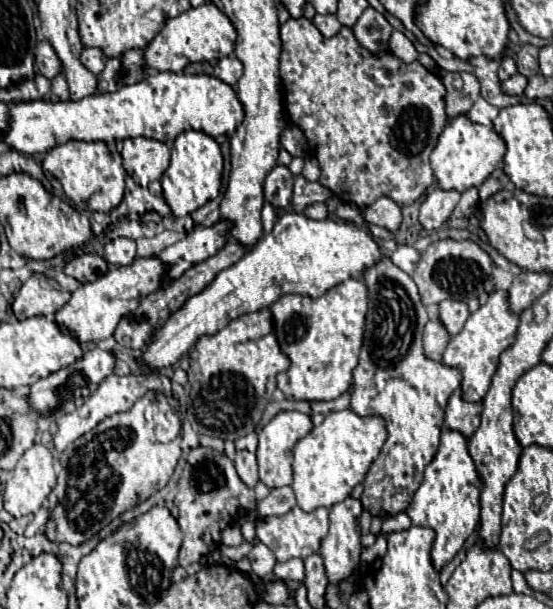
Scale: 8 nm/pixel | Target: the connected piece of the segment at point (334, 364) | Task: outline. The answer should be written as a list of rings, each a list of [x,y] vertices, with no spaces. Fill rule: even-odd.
[[[346,279],[326,291],[322,297],[312,299],[304,295],[284,295],[272,307],[274,333],[282,353],[290,359],[290,369],[276,375],[278,389],[290,401],[332,401],[340,397],[352,385],[352,371],[358,365],[358,353],[362,347],[364,333],[364,317],[368,309],[368,291],[360,279]]]

